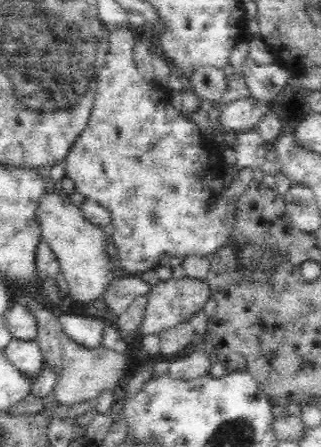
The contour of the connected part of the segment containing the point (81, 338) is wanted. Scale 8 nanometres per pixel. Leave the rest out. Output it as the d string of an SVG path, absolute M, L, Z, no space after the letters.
M57 311L56 314L64 333L72 342L84 347L94 347L100 343L100 335L104 327L100 317L60 311Z

